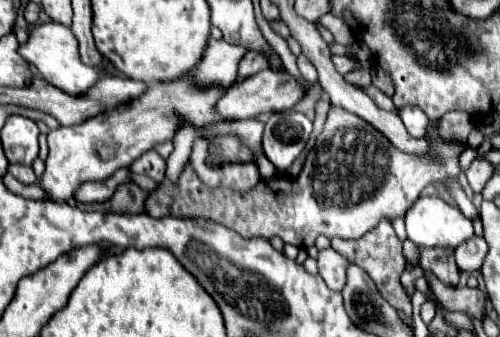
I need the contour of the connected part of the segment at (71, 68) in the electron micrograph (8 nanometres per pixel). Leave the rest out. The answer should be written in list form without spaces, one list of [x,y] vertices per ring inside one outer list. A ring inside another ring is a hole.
[[[47,22],[47,24],[37,24],[31,28],[31,34],[29,34],[29,40],[27,44],[19,46],[19,54],[37,66],[39,74],[45,76],[53,86],[61,88],[63,92],[67,94],[75,94],[75,96],[83,96],[87,94],[87,90],[101,78],[101,76],[107,76],[107,70],[105,68],[99,68],[99,66],[87,66],[81,62],[81,56],[79,56],[79,42],[75,38],[75,34],[59,24],[59,22]]]

